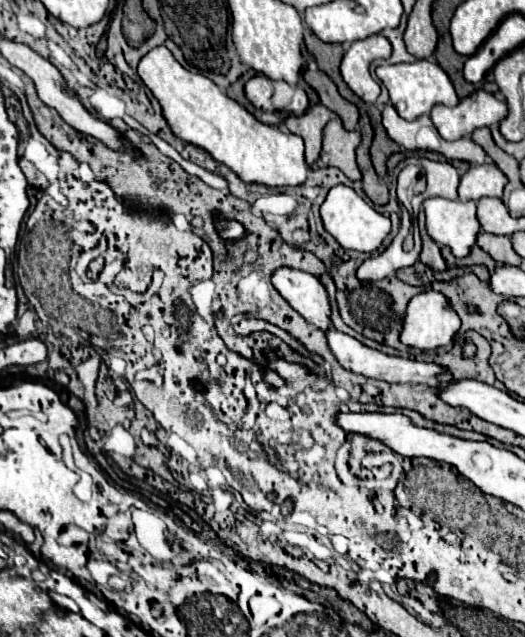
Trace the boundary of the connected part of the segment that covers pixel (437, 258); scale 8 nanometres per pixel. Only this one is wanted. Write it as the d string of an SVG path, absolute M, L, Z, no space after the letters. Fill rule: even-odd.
M420 224L420 234L422 234L422 242L424 242L424 248L422 248L422 254L420 254L420 260L430 266L432 270L444 270L446 268L446 262L440 254L440 246L430 238L430 234L426 232L424 224Z

